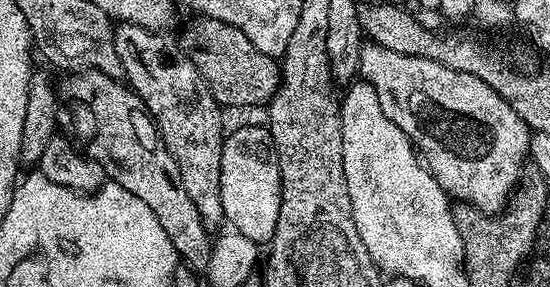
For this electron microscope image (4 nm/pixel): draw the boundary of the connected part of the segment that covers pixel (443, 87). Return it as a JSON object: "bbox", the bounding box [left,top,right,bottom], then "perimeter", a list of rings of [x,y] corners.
{"bbox":[359,41,531,214],"perimeter":[[[366,41],[361,47],[359,74],[373,85],[383,112],[387,112],[387,120],[403,128],[425,169],[450,199],[471,204],[485,214],[500,214],[504,210],[527,165],[531,131],[515,108],[495,92],[495,88],[479,80],[479,76],[459,72],[435,60],[403,56],[403,52],[391,52],[391,48],[383,48],[378,42],[371,41]]]}

